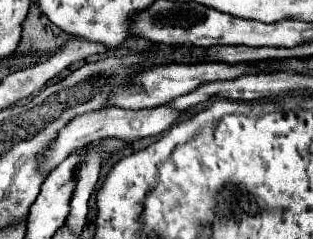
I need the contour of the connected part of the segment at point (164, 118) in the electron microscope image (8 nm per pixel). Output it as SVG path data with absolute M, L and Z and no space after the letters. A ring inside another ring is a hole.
M157 106L157 108L141 108L141 110L125 110L125 108L105 108L105 112L89 112L89 116L77 116L77 120L71 120L57 136L57 140L51 144L49 152L45 154L45 170L53 170L59 166L73 150L95 144L97 140L105 138L117 138L127 144L133 144L139 138L145 136L159 136L161 132L169 130L185 112L171 108L171 106Z

